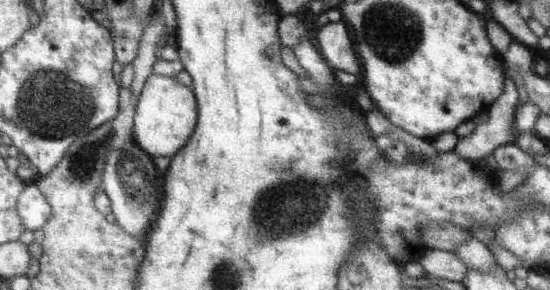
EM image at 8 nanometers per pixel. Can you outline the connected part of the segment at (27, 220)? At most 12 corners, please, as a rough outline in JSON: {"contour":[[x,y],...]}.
{"contour":[[35,181],[17,197],[17,216],[25,230],[36,231],[51,208]]}

